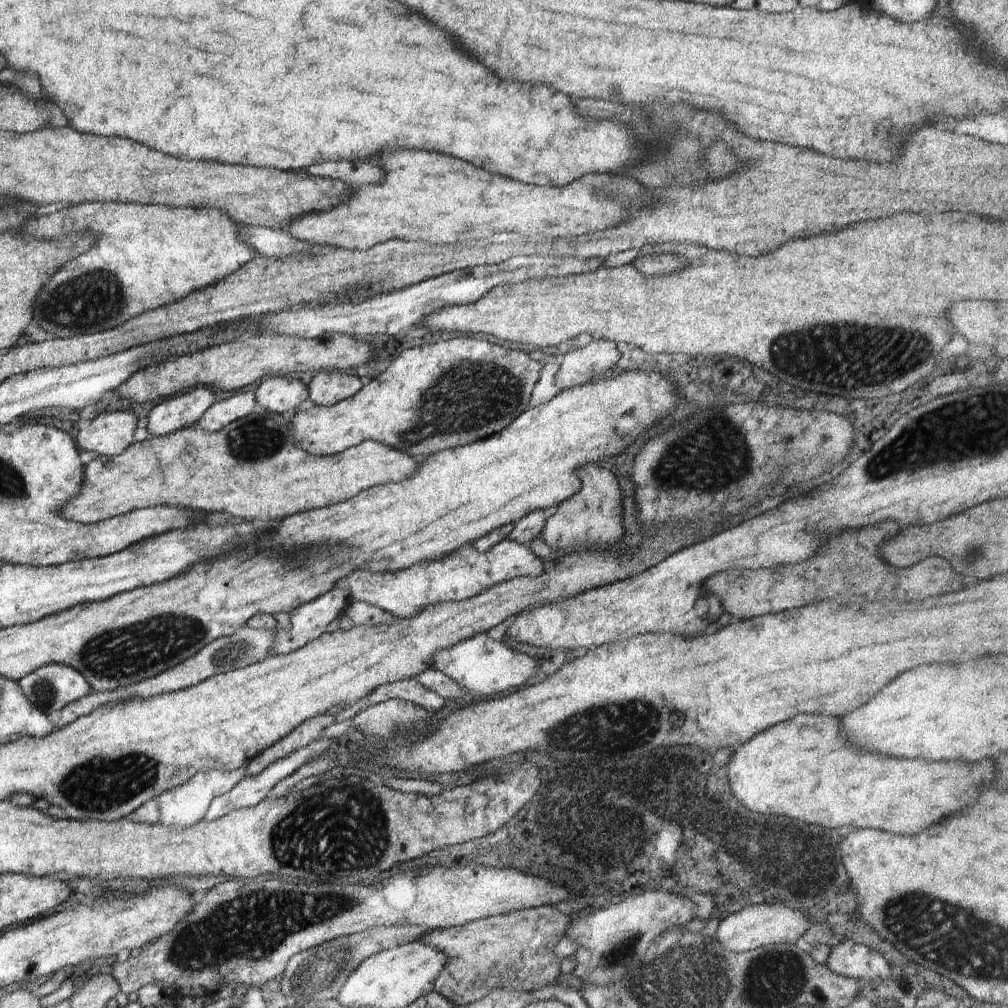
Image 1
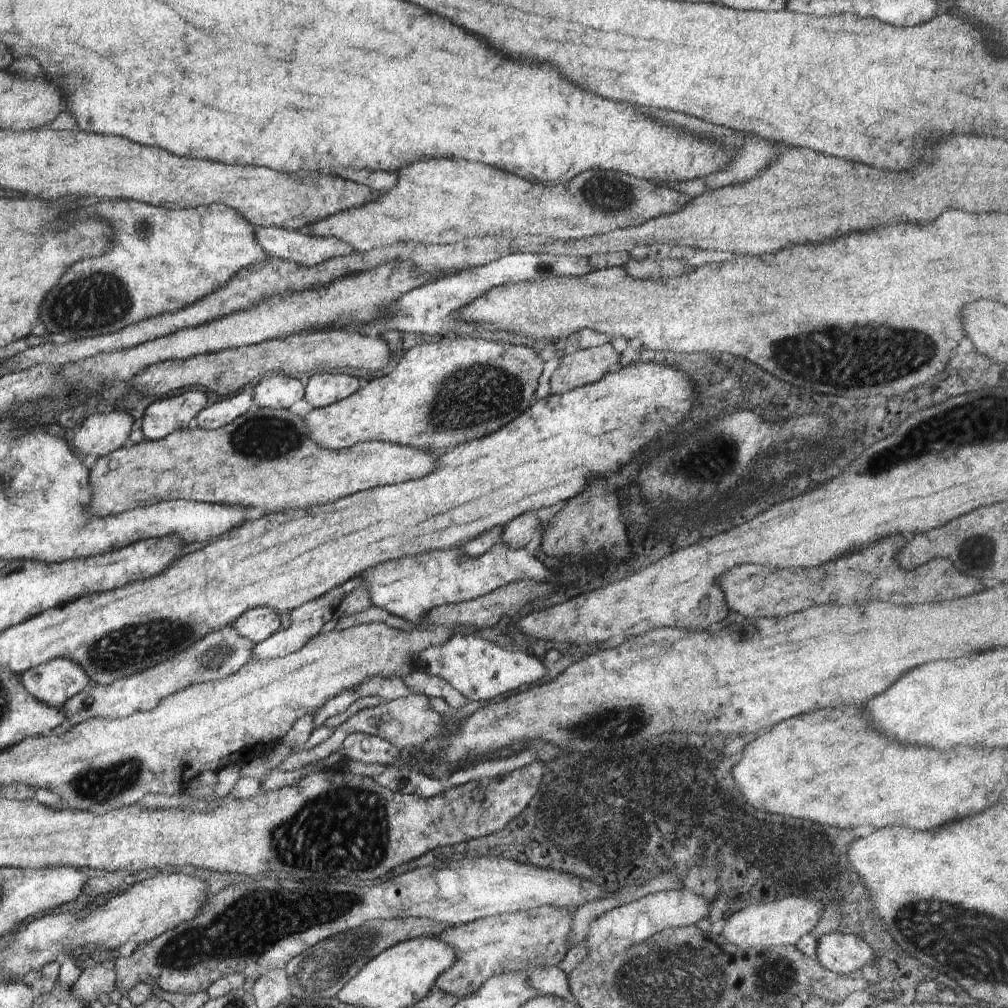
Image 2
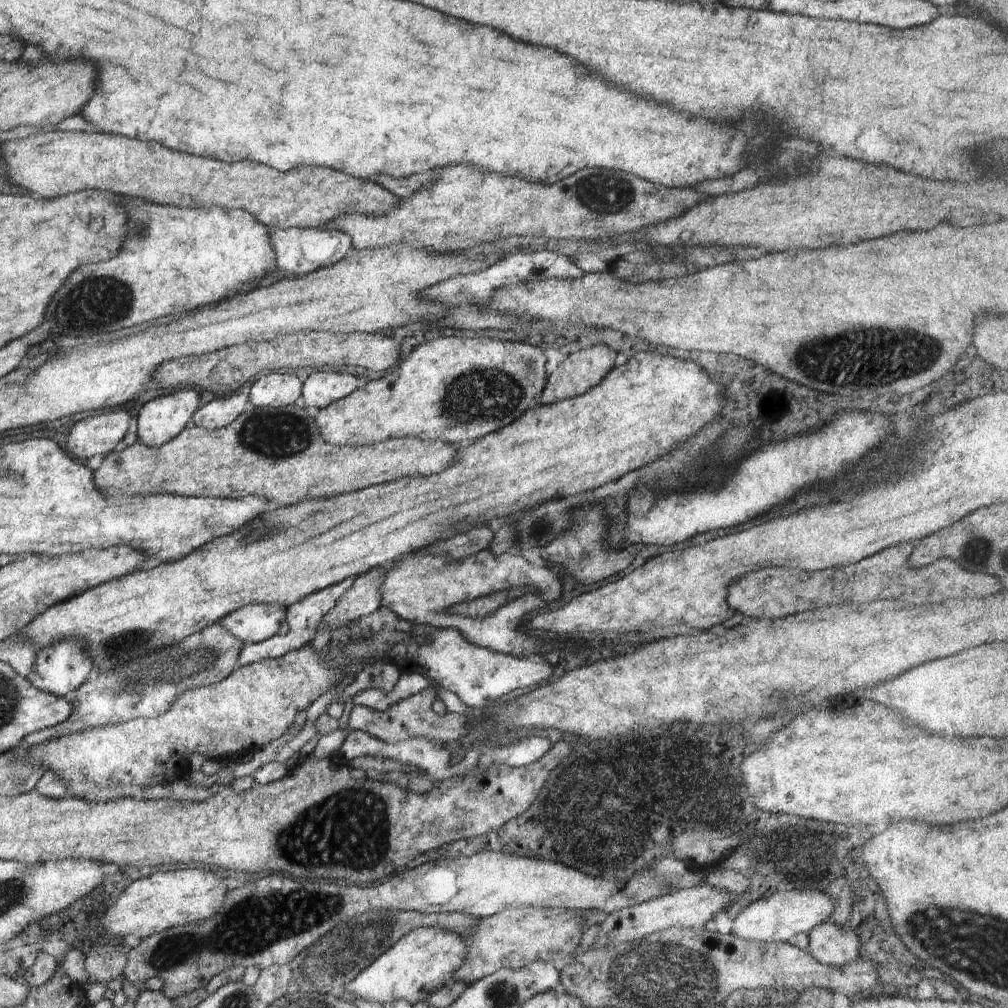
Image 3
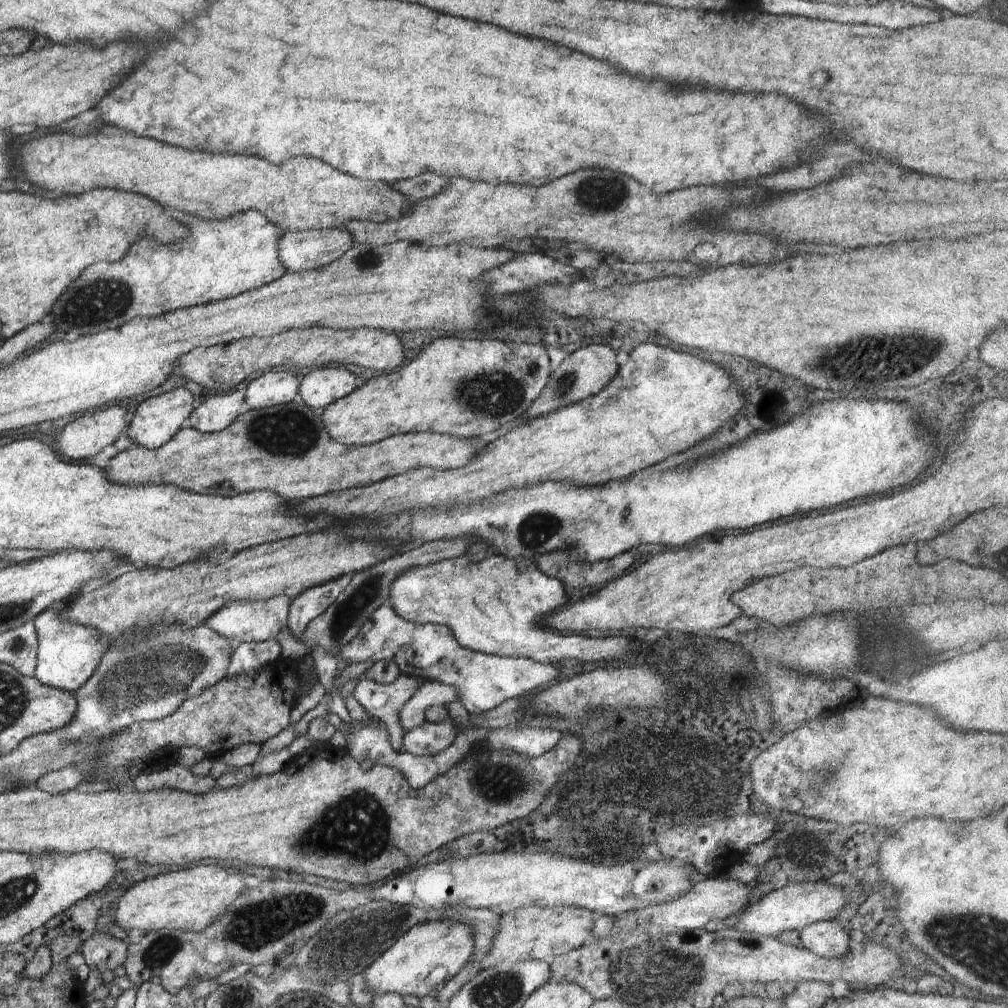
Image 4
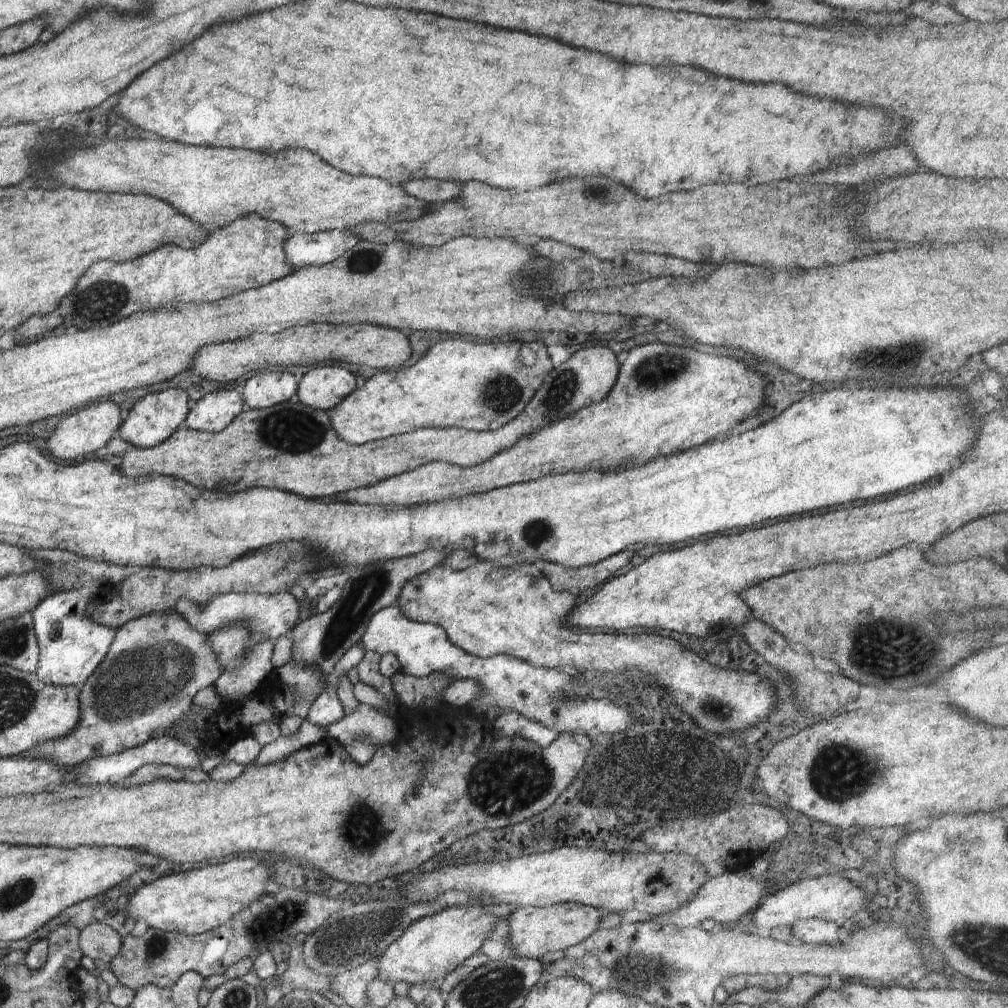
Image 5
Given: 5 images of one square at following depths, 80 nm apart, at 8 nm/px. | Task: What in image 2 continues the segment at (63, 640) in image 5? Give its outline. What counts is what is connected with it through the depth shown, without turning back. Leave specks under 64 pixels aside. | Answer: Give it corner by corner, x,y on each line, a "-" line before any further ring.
57,657
29,669
21,675
24,688
37,700
60,707
77,693
94,684
75,661

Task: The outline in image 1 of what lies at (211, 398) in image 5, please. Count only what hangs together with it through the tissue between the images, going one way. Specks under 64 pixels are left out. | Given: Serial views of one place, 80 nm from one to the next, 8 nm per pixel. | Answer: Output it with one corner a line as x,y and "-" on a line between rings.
255,392
234,394
226,400
211,404
197,420
198,427
208,432
216,432
252,412
261,412
255,399

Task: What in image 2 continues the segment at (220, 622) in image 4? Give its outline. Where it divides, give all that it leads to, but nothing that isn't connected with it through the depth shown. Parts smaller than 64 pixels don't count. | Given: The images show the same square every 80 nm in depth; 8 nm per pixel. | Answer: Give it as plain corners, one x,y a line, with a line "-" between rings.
254,608
244,612
242,618
238,618
233,628
238,634
252,640
254,643
268,641
274,632
280,631
281,620
278,613
272,608

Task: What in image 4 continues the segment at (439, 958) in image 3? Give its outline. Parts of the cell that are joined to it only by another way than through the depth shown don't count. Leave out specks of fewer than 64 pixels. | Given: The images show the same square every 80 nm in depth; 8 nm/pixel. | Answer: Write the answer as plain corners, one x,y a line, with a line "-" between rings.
456,920
422,922
410,928
382,954
365,972
366,988
376,994
394,992
416,998
435,996
441,984
453,978
474,957
476,943
472,926

